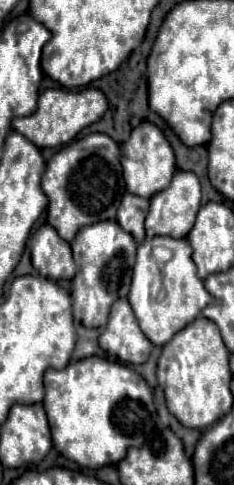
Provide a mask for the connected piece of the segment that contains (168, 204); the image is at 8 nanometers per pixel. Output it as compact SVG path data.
M177 170L171 184L169 184L169 188L157 192L151 198L151 210L149 210L147 220L145 220L147 238L153 238L153 236L185 238L189 234L191 226L195 224L195 216L197 216L199 206L201 206L201 186L199 186L197 176L193 172Z

